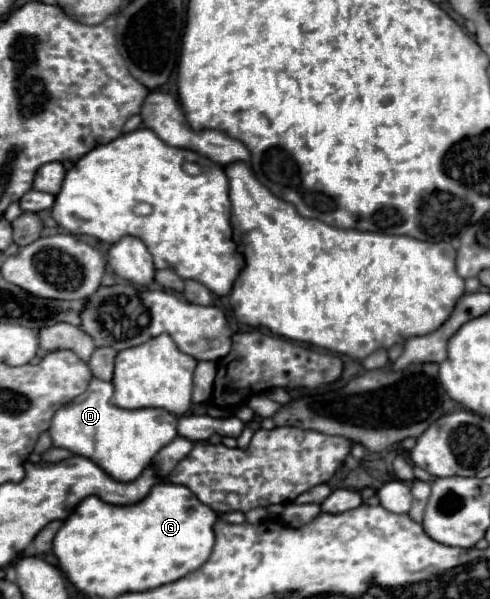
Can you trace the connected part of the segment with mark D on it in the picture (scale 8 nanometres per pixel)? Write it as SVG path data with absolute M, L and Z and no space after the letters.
M92 379L82 395L56 411L48 433L54 447L82 455L94 461L112 479L130 483L138 479L152 457L176 437L176 417L164 409L120 409L112 405L112 393L112 383Z

